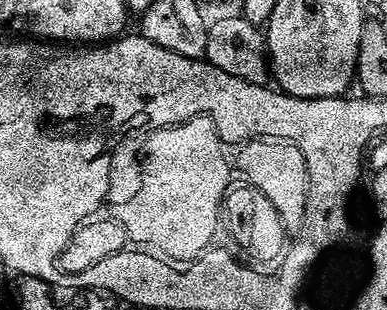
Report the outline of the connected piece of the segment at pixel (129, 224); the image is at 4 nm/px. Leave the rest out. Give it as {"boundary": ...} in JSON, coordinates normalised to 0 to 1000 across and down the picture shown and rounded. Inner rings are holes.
{"boundary":[[[496,374],[460,419],[413,426],[346,471],[315,471],[289,529],[295,668],[284,684],[323,735],[328,771],[434,845],[514,839],[550,784],[558,732],[574,723],[576,639],[594,600],[594,542],[579,487],[579,461],[537,374]]]}

